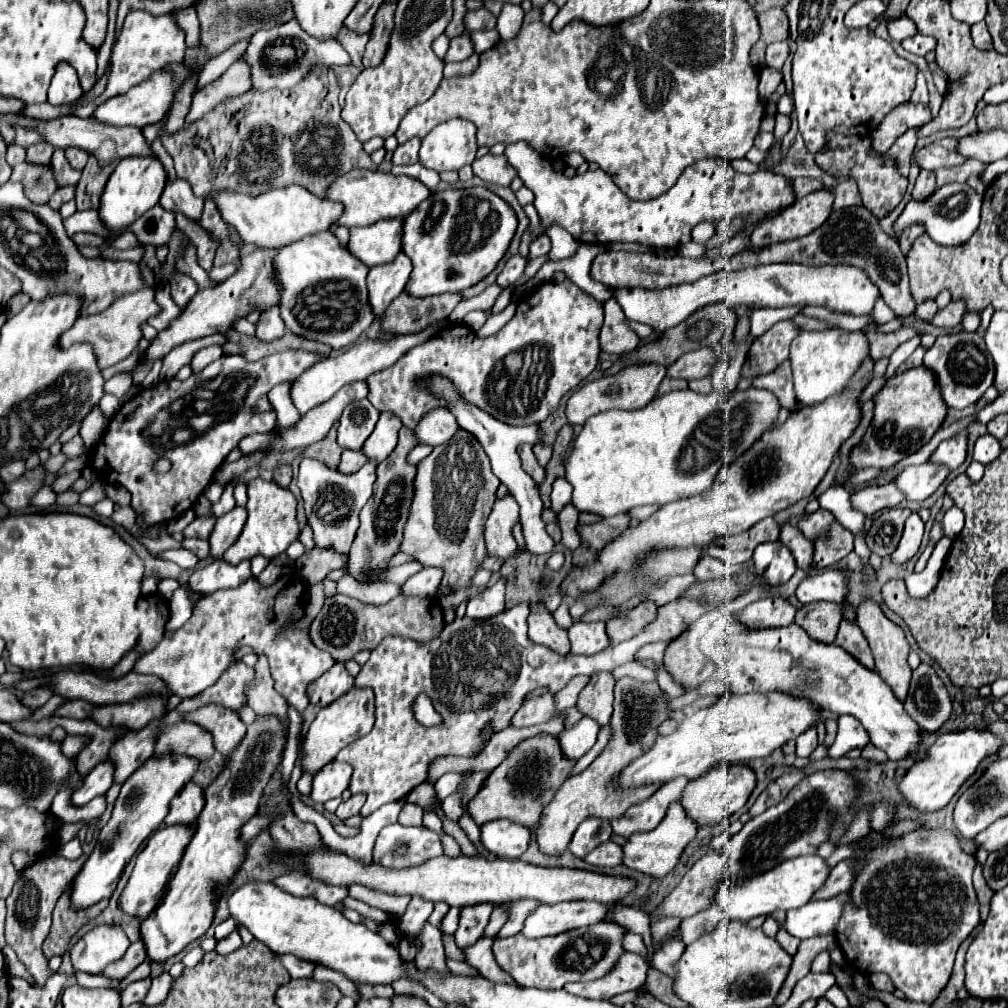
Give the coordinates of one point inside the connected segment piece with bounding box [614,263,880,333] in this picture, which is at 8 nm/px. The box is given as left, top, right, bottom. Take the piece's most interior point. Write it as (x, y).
(844, 288)

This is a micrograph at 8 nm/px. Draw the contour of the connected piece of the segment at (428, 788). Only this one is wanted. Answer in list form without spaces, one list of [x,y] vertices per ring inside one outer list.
[[[423,783],[419,786],[415,787],[407,796],[406,801],[410,801],[412,803],[416,803],[421,807],[425,808],[427,806],[441,805],[441,802],[436,802],[435,799],[435,790],[432,784]]]

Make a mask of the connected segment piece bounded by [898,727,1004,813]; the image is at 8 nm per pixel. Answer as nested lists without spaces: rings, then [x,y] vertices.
[[[968,727],[964,731],[956,733],[944,733],[934,741],[928,751],[912,763],[912,767],[906,771],[906,775],[898,781],[898,793],[904,797],[904,801],[920,811],[920,813],[930,813],[942,809],[954,793],[960,789],[960,785],[976,771],[978,763],[988,757],[996,755],[998,747],[1004,741],[994,737],[988,729],[978,729],[978,727]]]

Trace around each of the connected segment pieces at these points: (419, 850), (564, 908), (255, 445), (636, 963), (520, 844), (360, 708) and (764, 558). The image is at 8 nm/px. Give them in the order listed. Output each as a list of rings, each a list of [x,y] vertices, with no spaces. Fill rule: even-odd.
[[[400,823],[388,825],[380,831],[374,845],[374,859],[386,867],[420,865],[430,857],[444,853],[440,835],[420,827],[404,827]]]
[[[570,901],[558,905],[540,905],[524,921],[522,935],[538,939],[546,935],[558,935],[576,927],[586,927],[604,921],[608,905],[596,901]]]
[[[356,381],[356,383],[352,383],[352,385],[344,385],[332,399],[328,399],[328,401],[324,401],[324,403],[312,407],[308,413],[304,413],[296,425],[284,427],[284,429],[272,429],[272,431],[268,431],[268,433],[246,435],[246,437],[238,443],[238,449],[240,449],[242,453],[252,453],[252,451],[262,449],[262,447],[268,447],[268,449],[272,449],[272,451],[290,451],[290,449],[294,449],[294,447],[302,447],[302,449],[304,449],[304,447],[308,447],[308,445],[314,445],[314,443],[322,441],[322,439],[328,435],[326,431],[332,429],[332,425],[340,419],[340,413],[342,413],[342,409],[344,409],[348,403],[358,401],[358,399],[366,399],[366,397],[368,397],[368,383]]]
[[[628,953],[624,955],[624,959],[620,959],[616,971],[612,971],[608,979],[600,979],[592,983],[567,983],[564,989],[588,999],[608,999],[612,995],[644,985],[648,969],[649,965],[642,957],[638,957],[636,953]]]
[[[492,821],[480,827],[482,845],[496,857],[518,859],[530,841],[530,829],[512,821]]]
[[[354,685],[348,693],[344,693],[342,697],[338,697],[324,709],[320,709],[316,719],[312,721],[312,725],[304,737],[304,745],[302,745],[304,771],[314,775],[320,767],[324,767],[324,763],[330,763],[342,747],[368,735],[372,731],[372,725],[374,725],[374,693],[370,687]]]
[[[780,541],[760,543],[754,549],[752,559],[754,559],[758,575],[766,579],[770,585],[786,583],[796,571],[796,561],[792,559],[792,553]]]

